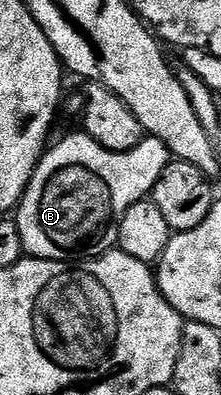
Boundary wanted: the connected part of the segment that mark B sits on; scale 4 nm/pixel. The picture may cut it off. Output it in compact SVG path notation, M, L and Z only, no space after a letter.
M85 131L70 133L63 141L55 140L38 160L36 171L26 188L26 194L18 202L16 220L20 227L20 239L24 239L26 257L39 257L41 261L73 261L101 257L117 246L120 223L137 201L145 201L156 187L156 179L172 160L168 147L160 139L143 136L142 142L132 151L117 153L108 151L96 143Z

